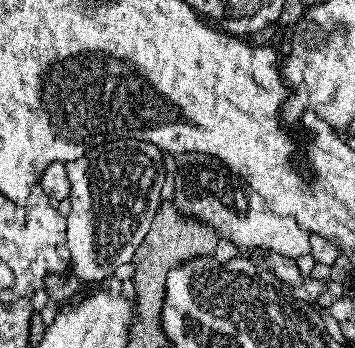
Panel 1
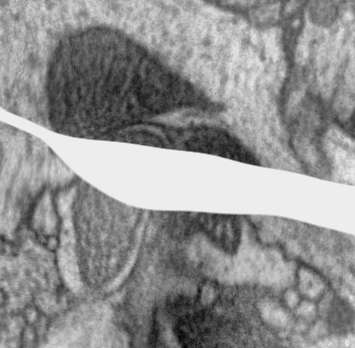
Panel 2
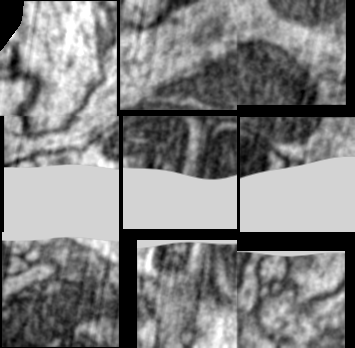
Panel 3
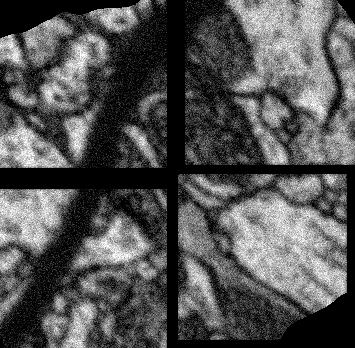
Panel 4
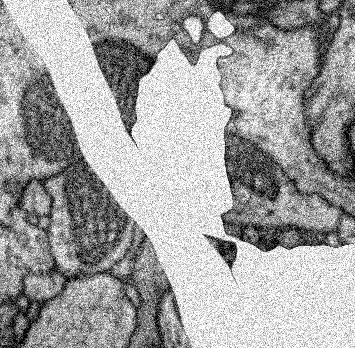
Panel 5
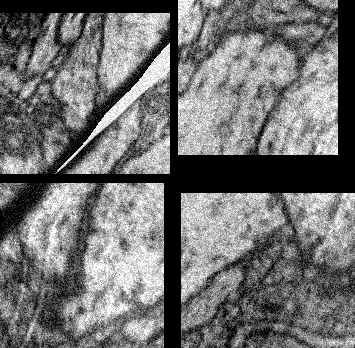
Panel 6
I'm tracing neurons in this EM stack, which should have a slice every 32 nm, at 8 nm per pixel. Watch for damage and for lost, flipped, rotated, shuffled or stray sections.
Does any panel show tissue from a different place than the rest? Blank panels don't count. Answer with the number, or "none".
6

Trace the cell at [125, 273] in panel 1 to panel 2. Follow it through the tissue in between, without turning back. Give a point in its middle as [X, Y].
[120, 297]

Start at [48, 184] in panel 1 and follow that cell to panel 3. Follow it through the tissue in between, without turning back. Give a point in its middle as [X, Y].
[272, 267]

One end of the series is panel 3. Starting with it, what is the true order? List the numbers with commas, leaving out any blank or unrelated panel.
3, 4, 5, 2, 1

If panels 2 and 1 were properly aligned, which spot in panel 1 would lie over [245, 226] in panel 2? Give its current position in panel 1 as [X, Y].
[256, 197]

